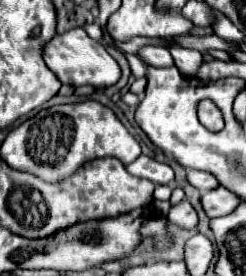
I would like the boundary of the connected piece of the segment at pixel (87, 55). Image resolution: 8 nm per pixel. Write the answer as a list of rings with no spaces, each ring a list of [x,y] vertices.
[[[77,27],[71,29],[63,35],[55,35],[43,51],[43,59],[47,63],[47,67],[59,77],[61,83],[71,83],[75,87],[79,85],[93,85],[93,87],[109,87],[113,83],[117,83],[117,79],[121,77],[121,69],[117,65],[117,61],[107,53],[107,49],[99,43],[93,41],[85,29]]]

